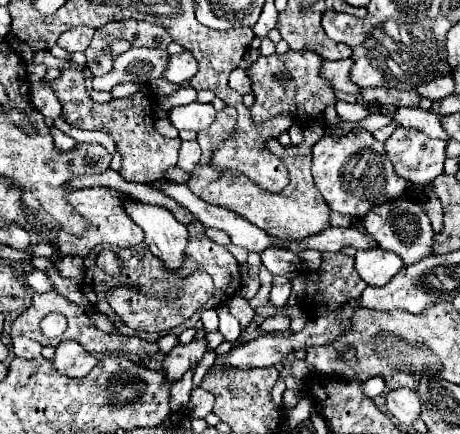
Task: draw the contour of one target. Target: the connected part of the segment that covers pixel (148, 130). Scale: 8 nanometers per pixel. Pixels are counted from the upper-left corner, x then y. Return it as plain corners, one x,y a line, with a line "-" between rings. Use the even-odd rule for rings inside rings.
78,64
64,68
60,78
50,82
54,94
62,104
62,114
68,124
82,128
82,130
100,130
114,138
116,150
122,156
122,178
128,182
154,182
162,180
166,170
176,166
180,138
164,138
154,128
154,108
156,108
156,94
150,86
138,82
138,92
126,98
112,98
106,104
96,104
88,98
84,88
84,70

